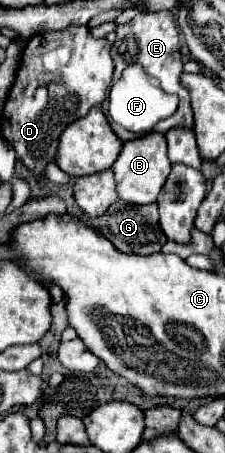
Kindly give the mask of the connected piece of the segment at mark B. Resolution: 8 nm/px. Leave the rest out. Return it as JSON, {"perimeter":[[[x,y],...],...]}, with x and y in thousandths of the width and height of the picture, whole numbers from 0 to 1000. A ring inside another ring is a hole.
{"perimeter":[[[658,294],[551,316],[516,360],[498,364],[524,435],[578,448],[684,448],[738,391],[756,386],[756,369],[764,364],[738,342],[738,302],[720,294]]]}

